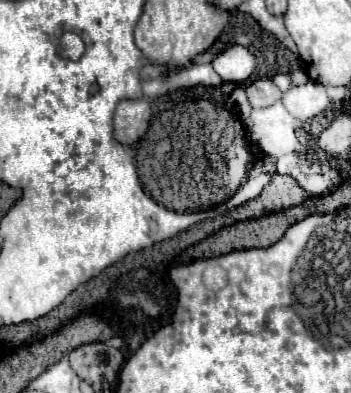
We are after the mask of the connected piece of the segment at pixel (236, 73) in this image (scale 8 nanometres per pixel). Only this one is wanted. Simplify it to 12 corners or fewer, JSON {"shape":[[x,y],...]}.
{"shape":[[232,44],[212,68],[226,82],[244,82],[256,68],[248,48]]}

